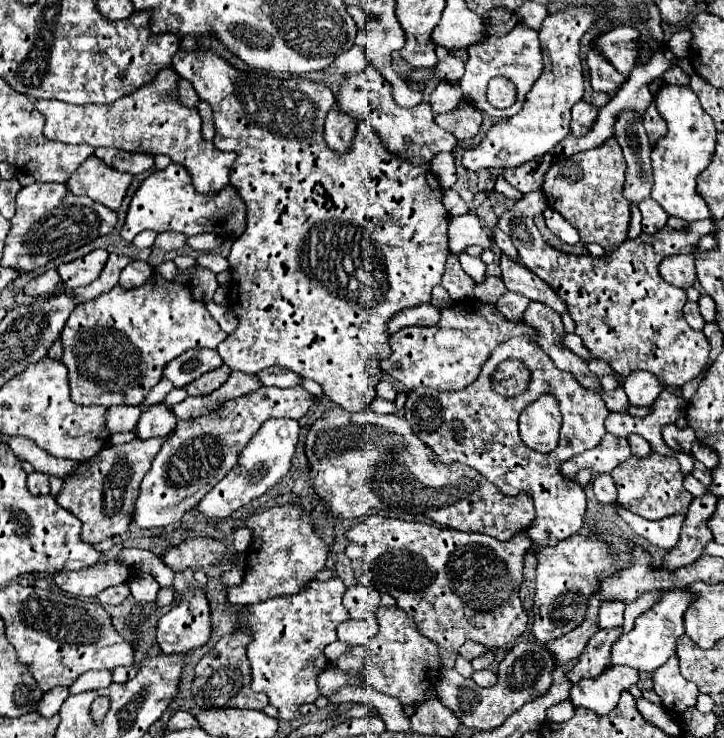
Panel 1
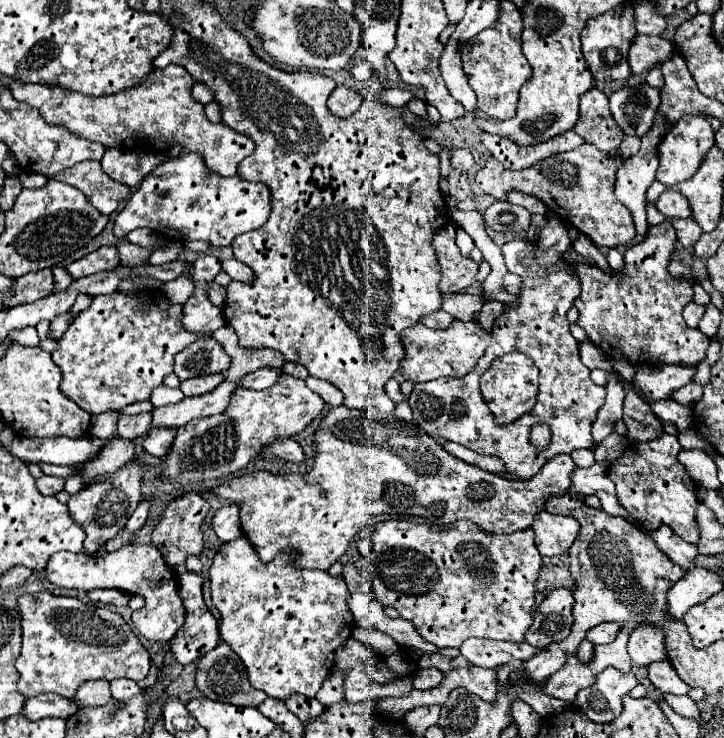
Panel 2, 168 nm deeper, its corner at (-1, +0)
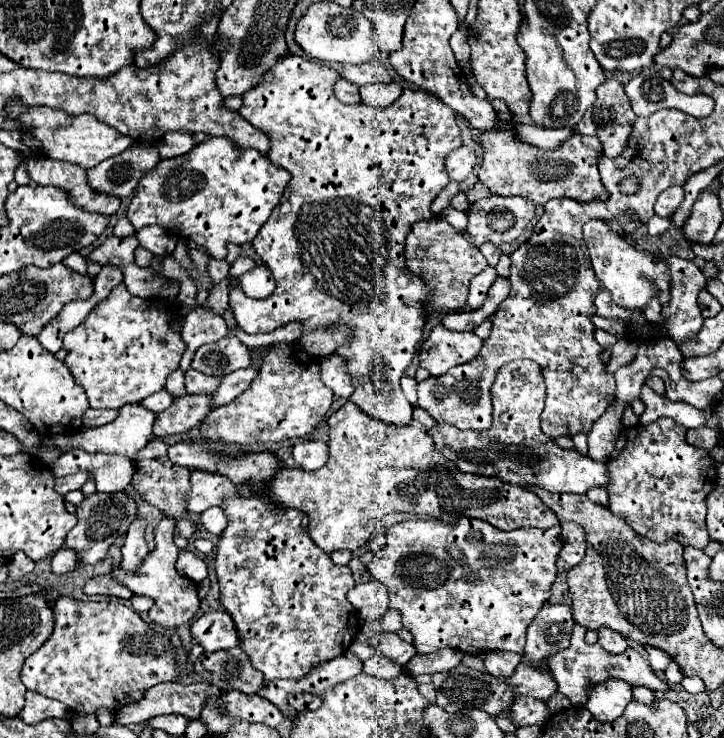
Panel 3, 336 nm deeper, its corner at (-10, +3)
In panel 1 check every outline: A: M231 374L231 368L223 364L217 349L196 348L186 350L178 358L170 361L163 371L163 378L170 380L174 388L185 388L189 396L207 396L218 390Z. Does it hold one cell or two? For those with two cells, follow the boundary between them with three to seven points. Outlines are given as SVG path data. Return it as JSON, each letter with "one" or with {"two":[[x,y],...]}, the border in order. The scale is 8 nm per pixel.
{"A":{"two":[[222,364],[203,373],[184,387]]}}

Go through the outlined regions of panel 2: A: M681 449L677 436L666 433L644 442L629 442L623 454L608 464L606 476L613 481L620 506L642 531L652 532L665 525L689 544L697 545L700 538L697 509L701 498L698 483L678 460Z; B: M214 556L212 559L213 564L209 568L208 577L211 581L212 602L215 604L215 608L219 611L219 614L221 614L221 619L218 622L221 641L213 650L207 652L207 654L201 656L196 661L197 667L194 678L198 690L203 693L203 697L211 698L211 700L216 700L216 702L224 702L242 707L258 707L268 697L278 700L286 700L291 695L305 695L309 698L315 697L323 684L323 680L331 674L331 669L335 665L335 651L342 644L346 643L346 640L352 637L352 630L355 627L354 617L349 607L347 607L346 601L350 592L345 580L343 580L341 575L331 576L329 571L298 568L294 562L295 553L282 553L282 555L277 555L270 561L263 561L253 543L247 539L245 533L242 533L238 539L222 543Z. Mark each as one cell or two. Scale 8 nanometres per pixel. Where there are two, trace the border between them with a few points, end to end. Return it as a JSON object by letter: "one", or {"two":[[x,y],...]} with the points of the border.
{"A":"one","B":{"two":[[221,640],[230,647],[242,662],[248,681],[268,696]]}}

